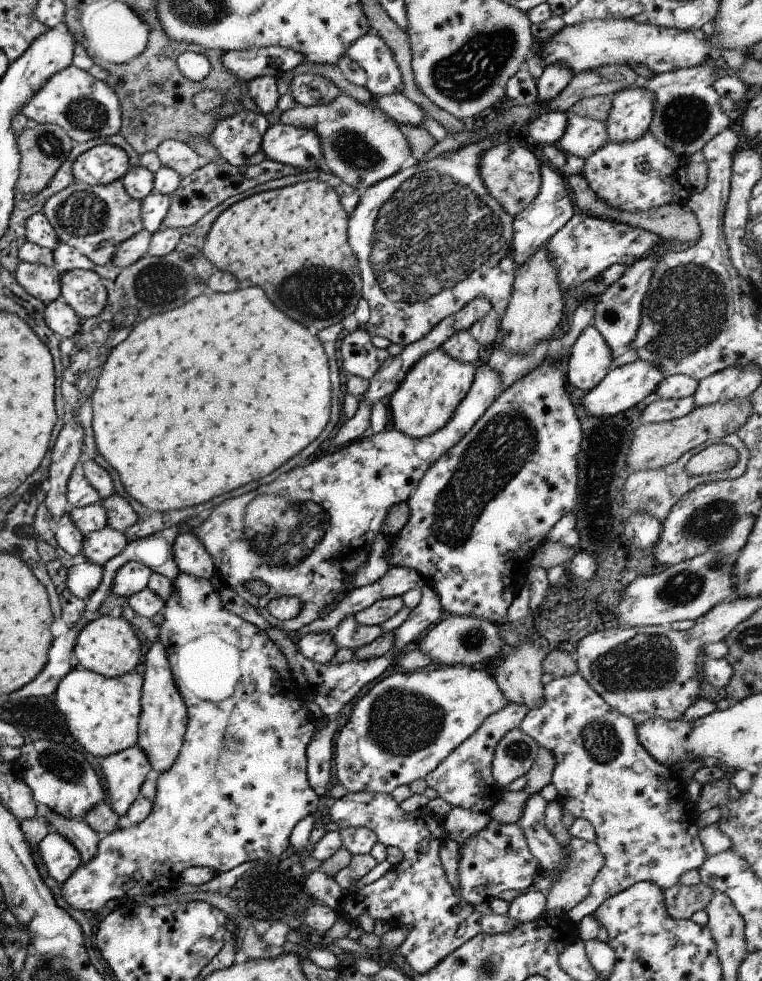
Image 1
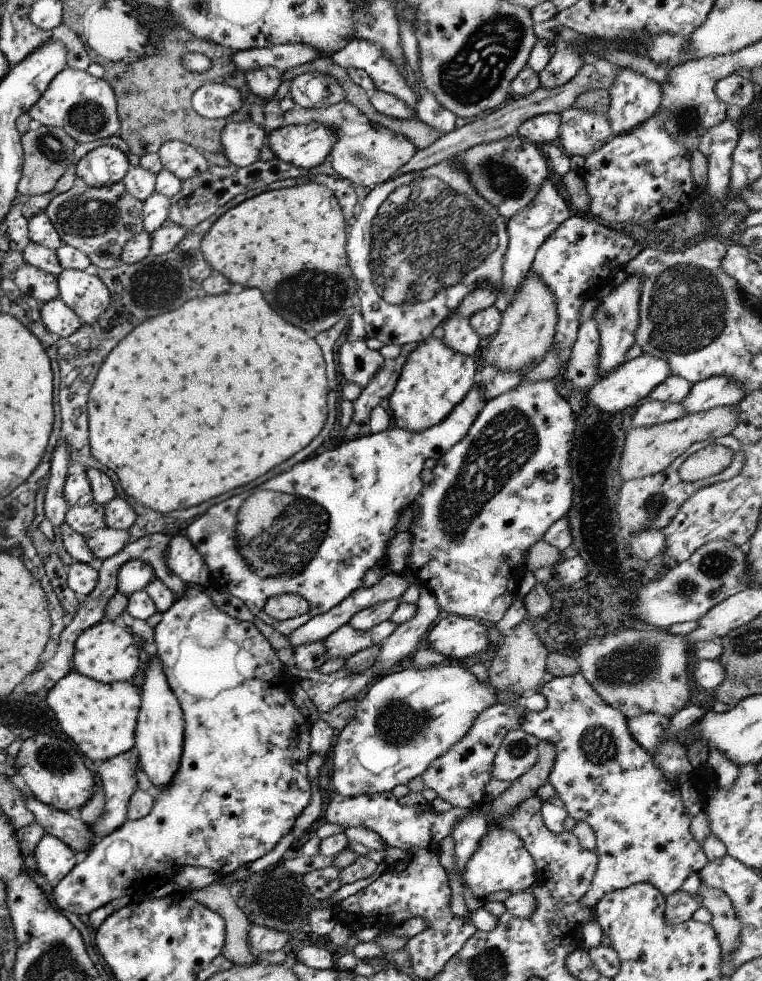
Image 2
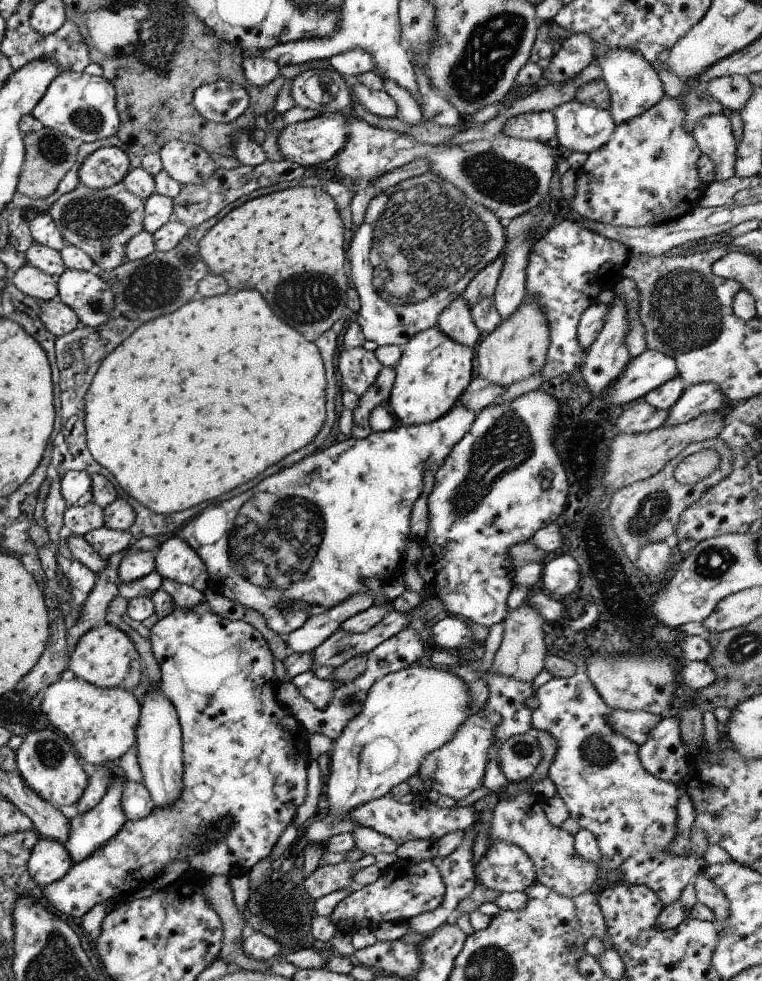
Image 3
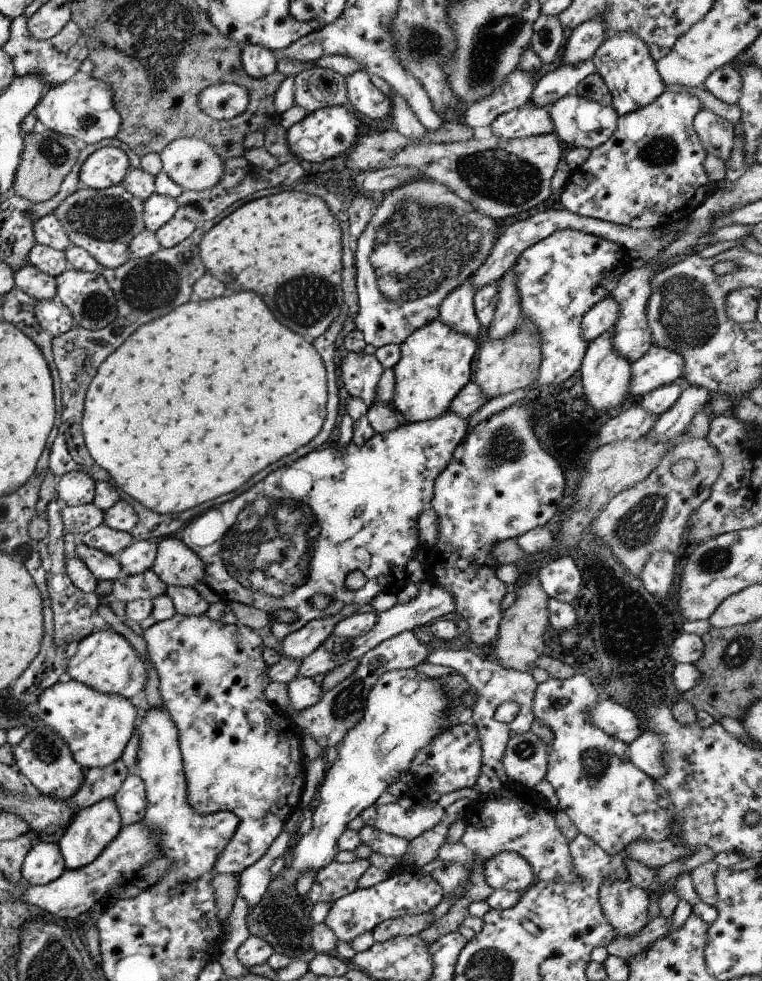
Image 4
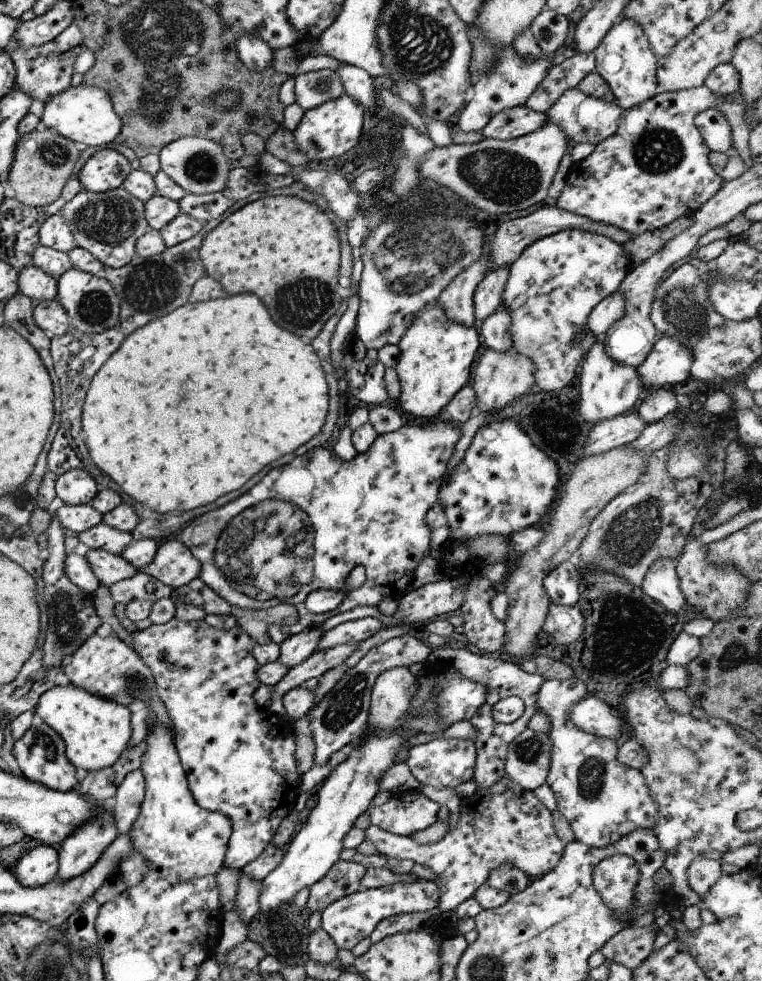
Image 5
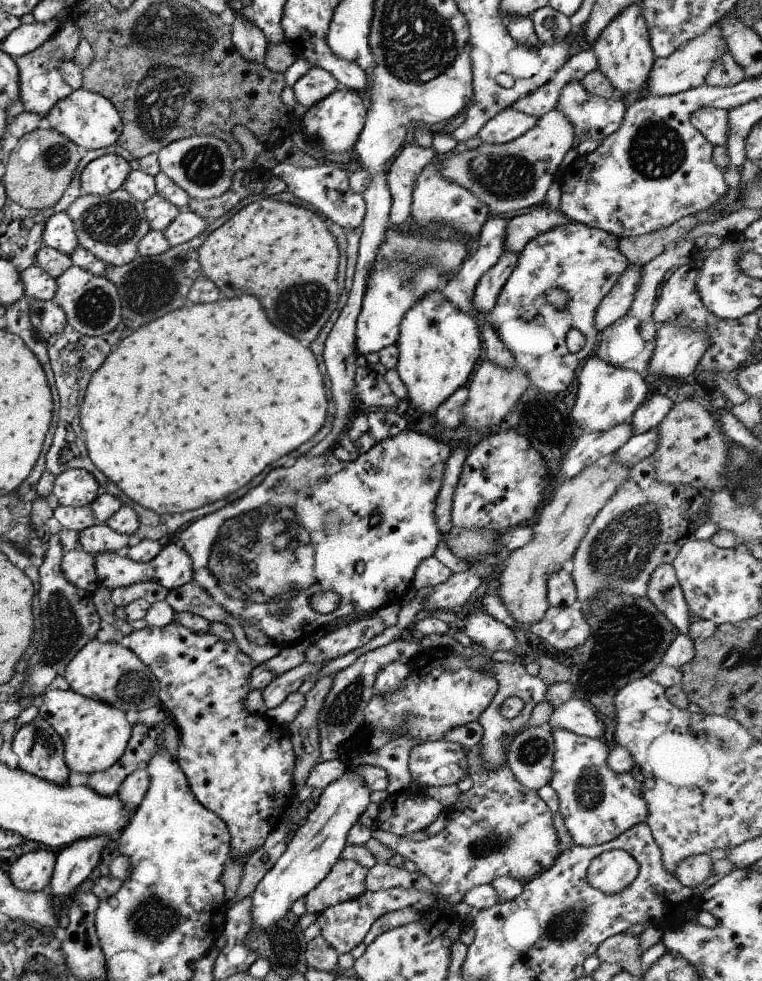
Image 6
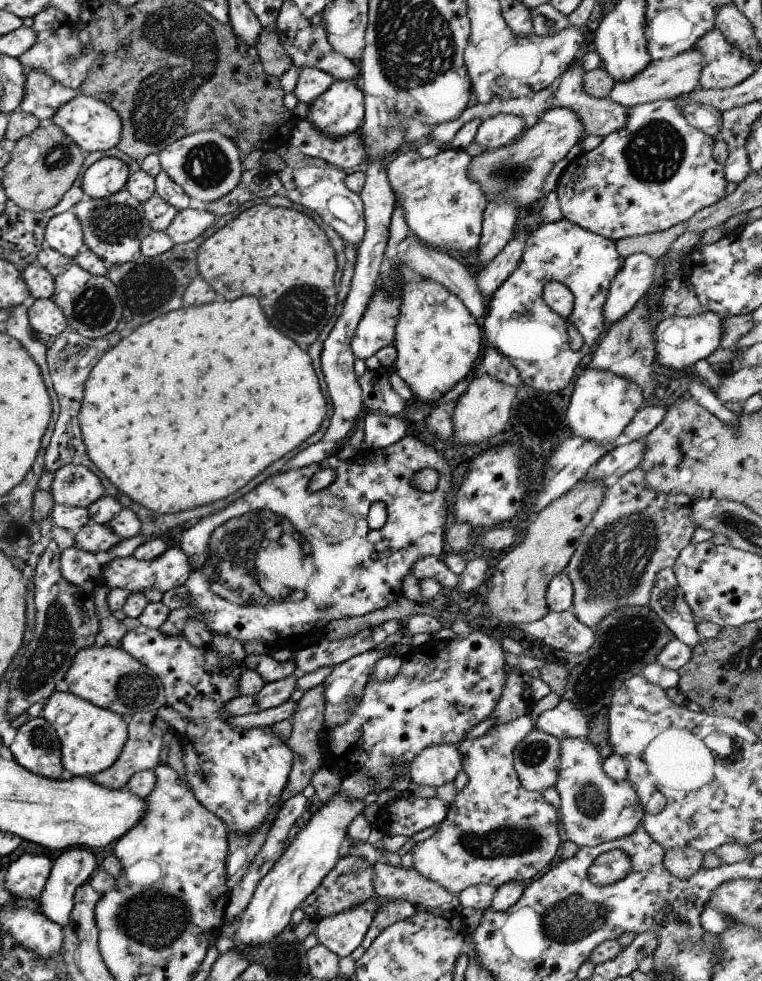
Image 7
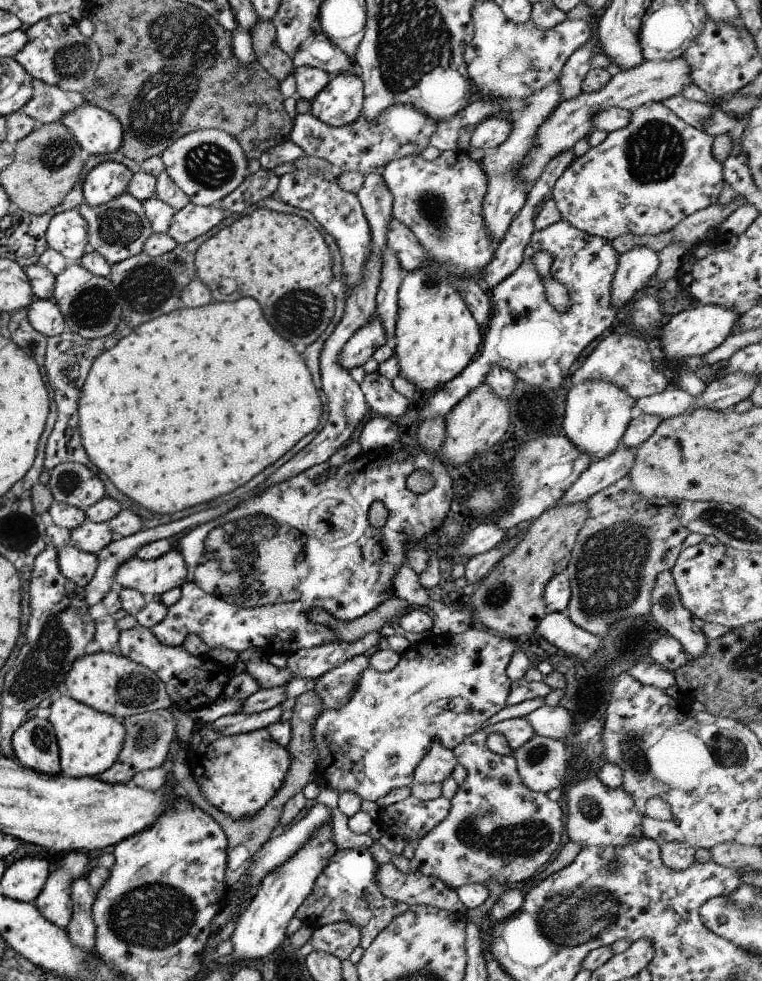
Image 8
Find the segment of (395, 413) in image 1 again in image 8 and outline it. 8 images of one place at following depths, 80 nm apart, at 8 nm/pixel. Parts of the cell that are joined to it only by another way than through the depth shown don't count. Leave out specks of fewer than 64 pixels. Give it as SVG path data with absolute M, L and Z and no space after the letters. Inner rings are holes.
M453 149L441 151L430 161L420 154L402 156L384 164L379 173L392 196L392 218L409 228L426 253L430 254L430 261L406 273L398 286L392 342L398 376L413 384L417 391L431 392L457 376L477 356L482 342L482 330L452 282L460 281L461 277L478 280L495 250L495 243L486 234L482 217L486 176L480 164L471 160L467 152Z

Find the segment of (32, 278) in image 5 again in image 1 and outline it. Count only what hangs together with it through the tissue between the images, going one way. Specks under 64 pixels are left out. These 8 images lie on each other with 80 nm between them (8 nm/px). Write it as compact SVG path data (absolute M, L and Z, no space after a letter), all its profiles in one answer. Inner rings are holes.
M20 262L13 275L27 294L44 304L54 301L60 295L61 274L54 266Z

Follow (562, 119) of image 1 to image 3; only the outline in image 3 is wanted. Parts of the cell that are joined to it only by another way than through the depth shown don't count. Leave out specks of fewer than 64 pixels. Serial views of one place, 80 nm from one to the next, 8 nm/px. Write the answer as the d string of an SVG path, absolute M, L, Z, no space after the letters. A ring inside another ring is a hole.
M551 111L528 112L511 117L504 126L503 136L554 143L556 124Z

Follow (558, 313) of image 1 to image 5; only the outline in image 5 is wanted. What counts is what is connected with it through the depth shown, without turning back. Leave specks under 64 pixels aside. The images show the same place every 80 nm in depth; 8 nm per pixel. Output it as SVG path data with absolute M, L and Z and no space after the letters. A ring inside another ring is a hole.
M513 346L506 351L496 351L489 347L482 347L475 358L469 384L476 396L475 413L485 412L491 408L498 409L513 404L534 383L534 364L525 355L519 354Z

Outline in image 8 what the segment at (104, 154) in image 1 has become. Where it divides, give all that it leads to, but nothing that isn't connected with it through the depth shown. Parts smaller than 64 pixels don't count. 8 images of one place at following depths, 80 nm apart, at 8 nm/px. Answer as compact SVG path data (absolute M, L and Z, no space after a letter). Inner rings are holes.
M119 161L99 162L81 179L83 202L92 207L109 202L126 191L131 177L132 172Z

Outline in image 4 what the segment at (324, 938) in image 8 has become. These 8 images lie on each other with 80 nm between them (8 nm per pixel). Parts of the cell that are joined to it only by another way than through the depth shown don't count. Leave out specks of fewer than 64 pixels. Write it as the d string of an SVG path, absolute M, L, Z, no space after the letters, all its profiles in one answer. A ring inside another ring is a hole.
M410 865L399 866L389 870L384 881L377 882L372 887L355 889L353 892L343 895L330 904L330 909L325 915L323 922L333 931L337 940L350 944L351 940L363 932L371 932L376 925L387 919L404 916L420 915L429 912L442 899L442 888L434 881L429 873L422 873L421 869L415 869Z

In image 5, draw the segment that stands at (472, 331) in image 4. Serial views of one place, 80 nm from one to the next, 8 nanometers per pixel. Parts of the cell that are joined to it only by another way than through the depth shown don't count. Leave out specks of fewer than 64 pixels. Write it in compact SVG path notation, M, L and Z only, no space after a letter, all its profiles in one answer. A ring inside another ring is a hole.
M486 237L482 245L484 253L480 260L469 265L462 274L458 274L437 297L436 304L444 312L444 315L450 321L466 327L473 326L475 320L472 296L477 283L487 272L489 241L490 237Z

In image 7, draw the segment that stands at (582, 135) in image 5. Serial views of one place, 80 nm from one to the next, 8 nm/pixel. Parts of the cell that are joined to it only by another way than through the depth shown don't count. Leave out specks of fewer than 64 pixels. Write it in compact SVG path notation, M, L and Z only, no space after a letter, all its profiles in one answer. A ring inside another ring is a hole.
M578 54L574 62L557 79L554 105L571 109L577 116L585 135L595 135L602 139L610 132L621 130L621 127L625 124L628 109L621 106L621 103L613 102L613 99L596 99L583 90L582 76L585 71L578 65L578 58L581 55L583 54Z

